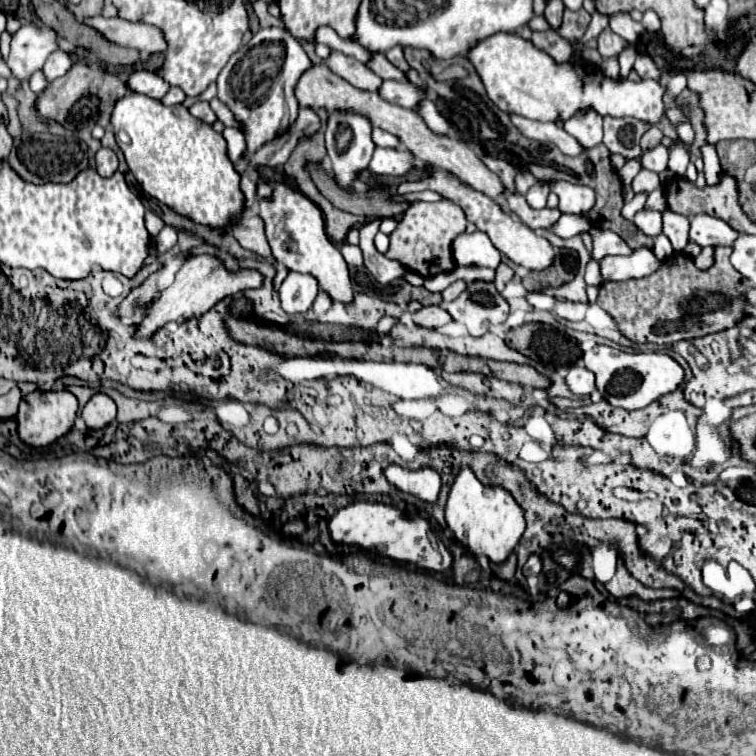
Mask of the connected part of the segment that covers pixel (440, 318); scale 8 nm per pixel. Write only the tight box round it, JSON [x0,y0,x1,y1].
[412,305,452,329]

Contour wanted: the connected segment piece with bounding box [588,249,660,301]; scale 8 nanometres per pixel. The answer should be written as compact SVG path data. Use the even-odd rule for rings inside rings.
M636 249L628 257L604 257L600 261L602 281L598 285L588 287L588 299L594 301L600 291L600 285L608 281L626 281L626 279L646 277L646 275L652 275L658 267L660 267L660 261L654 257L650 249Z

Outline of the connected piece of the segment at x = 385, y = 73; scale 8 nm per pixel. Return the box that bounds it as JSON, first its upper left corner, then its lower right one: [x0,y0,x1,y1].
[368,53,406,81]

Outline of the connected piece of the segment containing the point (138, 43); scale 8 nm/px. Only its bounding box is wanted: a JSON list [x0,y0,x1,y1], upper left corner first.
[84,17,168,59]

